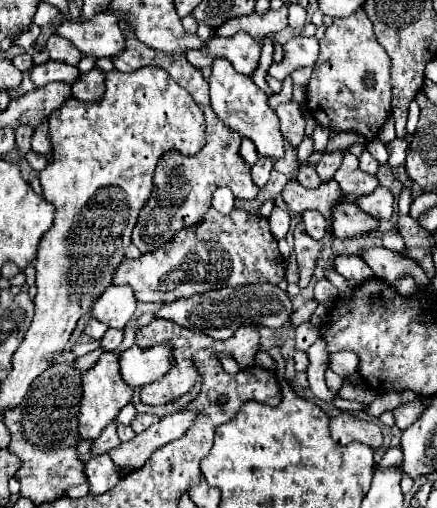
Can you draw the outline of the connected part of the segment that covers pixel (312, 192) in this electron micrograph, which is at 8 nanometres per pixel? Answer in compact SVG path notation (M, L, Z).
M333 179L315 189L307 189L307 187L299 185L297 181L289 181L283 187L281 195L283 195L283 201L289 207L289 211L303 213L307 209L315 209L315 211L323 213L329 223L331 223L331 209L343 197L339 191L339 185Z

